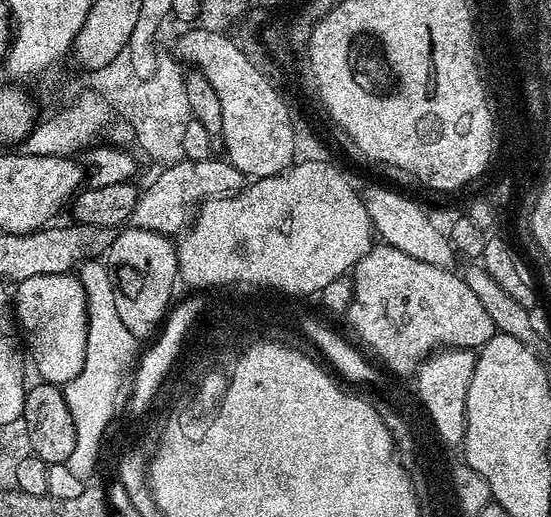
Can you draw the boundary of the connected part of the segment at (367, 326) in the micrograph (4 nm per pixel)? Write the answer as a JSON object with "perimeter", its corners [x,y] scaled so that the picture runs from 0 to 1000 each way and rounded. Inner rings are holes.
{"perimeter":[[[682,470],[655,499],[635,536],[641,584],[626,598],[637,634],[657,663],[677,665],[717,721],[750,718],[755,696],[808,673],[868,677],[902,646],[895,615],[838,532],[819,518],[779,515],[713,476]]]}

